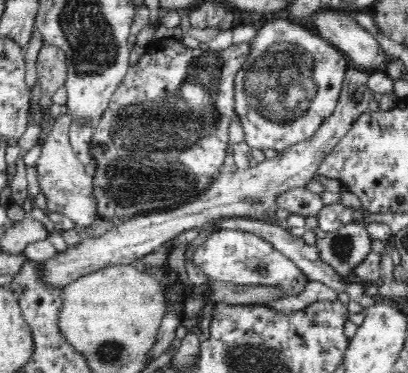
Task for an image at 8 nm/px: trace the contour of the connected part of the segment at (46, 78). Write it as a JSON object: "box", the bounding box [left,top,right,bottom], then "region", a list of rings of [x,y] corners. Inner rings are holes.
{"box":[36,43,67,130],"region":[[[44,43],[36,61],[37,81],[41,84],[40,110],[44,114],[44,121],[39,123],[42,130],[49,128],[52,116],[47,113],[53,104],[53,94],[64,85],[67,78],[65,51],[55,45]]]}

